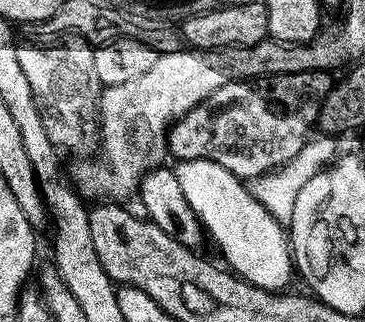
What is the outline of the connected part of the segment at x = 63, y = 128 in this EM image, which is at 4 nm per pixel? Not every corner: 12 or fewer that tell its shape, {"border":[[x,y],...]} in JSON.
{"border":[[19,44],[50,141],[99,148],[94,47]]}

